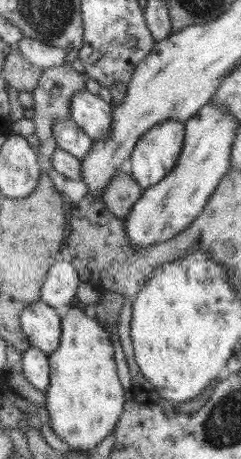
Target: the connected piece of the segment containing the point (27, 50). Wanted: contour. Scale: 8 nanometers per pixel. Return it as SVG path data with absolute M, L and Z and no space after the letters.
M28 36L21 38L16 49L20 51L20 54L26 60L29 60L32 64L44 70L67 63L67 52L64 49L57 46L48 46L48 43L34 40Z

